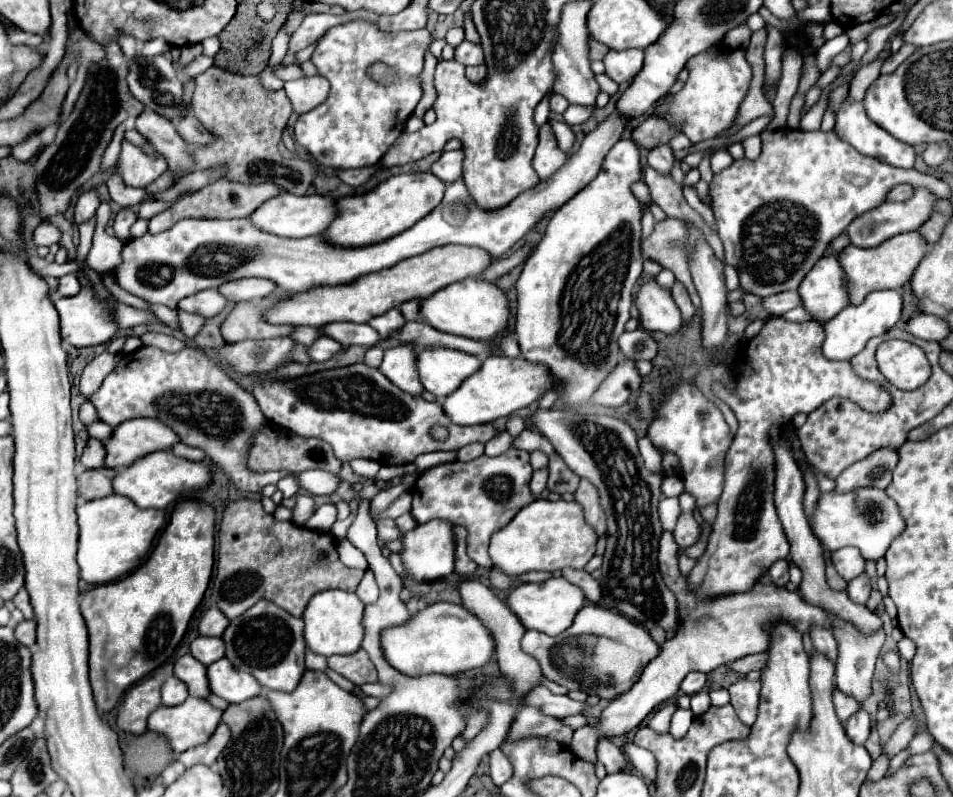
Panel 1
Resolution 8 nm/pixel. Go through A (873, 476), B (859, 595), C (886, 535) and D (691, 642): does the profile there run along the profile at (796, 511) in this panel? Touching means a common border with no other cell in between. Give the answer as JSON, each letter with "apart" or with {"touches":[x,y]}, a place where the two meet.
{"A":"apart","B":{"touches":[853,600]},"C":{"touches":[814,534]},"D":{"touches":[812,603]}}

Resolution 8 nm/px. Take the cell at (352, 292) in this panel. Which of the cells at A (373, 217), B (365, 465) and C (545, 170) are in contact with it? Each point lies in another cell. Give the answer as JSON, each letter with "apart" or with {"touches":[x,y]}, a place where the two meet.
{"A":"apart","B":"apart","C":"apart"}

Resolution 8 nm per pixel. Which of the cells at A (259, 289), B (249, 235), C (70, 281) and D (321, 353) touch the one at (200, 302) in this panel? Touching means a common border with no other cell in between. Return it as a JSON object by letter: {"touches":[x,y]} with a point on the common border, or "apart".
{"A":{"touches":[222,294]},"B":{"touches":[194,294]},"C":"apart","D":"apart"}

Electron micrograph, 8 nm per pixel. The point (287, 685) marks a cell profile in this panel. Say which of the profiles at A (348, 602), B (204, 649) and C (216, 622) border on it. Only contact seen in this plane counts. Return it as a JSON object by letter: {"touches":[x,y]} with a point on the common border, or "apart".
{"A":{"touches":[303,633]},"B":{"touches":[224,645]},"C":{"touches":[225,628]}}

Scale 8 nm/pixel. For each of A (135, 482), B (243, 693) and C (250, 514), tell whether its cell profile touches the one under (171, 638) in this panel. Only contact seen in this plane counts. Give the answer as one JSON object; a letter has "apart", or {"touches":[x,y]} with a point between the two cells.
{"A":{"touches":[177,503]},"B":"apart","C":{"touches":[212,575]}}

